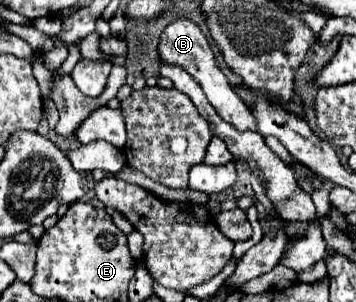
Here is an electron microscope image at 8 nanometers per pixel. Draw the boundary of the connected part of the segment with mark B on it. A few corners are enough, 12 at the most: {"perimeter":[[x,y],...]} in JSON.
{"perimeter":[[177,17],[159,57],[181,65],[239,131],[255,119],[231,89],[201,27]]}

